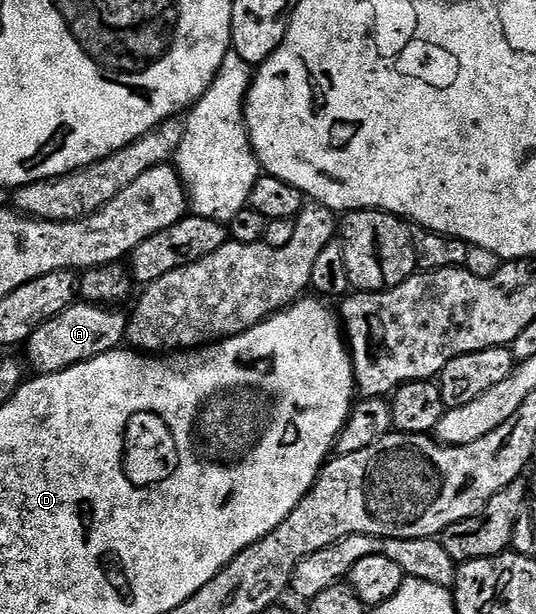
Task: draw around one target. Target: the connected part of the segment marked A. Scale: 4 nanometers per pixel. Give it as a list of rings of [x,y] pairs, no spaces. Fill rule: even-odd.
[[[77,302],[62,310],[62,314],[42,322],[42,326],[30,334],[26,345],[27,363],[30,368],[32,363],[33,373],[49,376],[107,352],[117,351],[125,343],[130,319],[127,311],[120,311],[124,310],[116,306]]]

